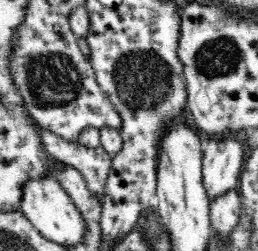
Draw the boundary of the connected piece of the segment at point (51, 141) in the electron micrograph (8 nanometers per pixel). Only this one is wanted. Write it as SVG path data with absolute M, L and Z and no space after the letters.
M44 128L40 129L40 134L42 134L46 150L62 164L77 169L82 174L84 183L92 197L103 201L106 196L104 185L110 175L113 156L106 152L101 145L95 148L82 144L76 145L64 141L58 135L54 135Z

